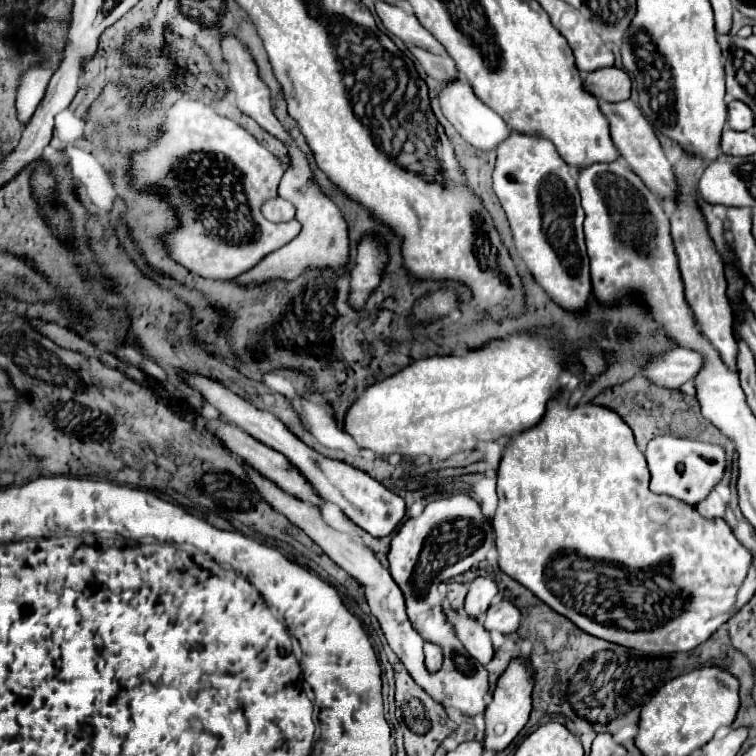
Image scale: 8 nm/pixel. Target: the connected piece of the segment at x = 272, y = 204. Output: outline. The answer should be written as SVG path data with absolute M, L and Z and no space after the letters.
M277 196L263 204L263 216L271 222L289 222L295 216L295 208L291 202Z

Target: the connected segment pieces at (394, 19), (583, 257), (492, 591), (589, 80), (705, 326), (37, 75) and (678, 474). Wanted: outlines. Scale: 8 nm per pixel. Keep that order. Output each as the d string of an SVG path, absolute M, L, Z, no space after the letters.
M375 2L375 10L377 10L383 26L391 34L401 38L403 42L421 46L423 50L429 50L431 54L447 54L445 48L435 42L433 34L429 34L413 14L407 14L403 8L387 4L387 2Z
M511 132L509 140L505 140L497 148L497 164L493 170L493 190L507 214L513 242L525 260L527 268L533 272L535 282L547 292L547 296L567 312L581 314L589 306L591 298L591 276L589 276L589 256L585 248L583 238L583 208L581 198L577 190L575 174L569 170L569 166L559 158L553 144L549 144L543 138L523 136L517 132Z
M489 576L475 578L469 584L469 594L465 598L465 612L469 616L481 618L497 594L499 594L499 590L497 590L497 584L493 582L493 578L489 578Z
M621 68L595 70L593 74L587 74L583 78L583 86L595 98L603 96L605 102L621 102L631 94L631 80Z
M683 158L679 160L679 164L675 166L675 174L679 180L679 190L681 196L677 198L675 204L675 212L671 214L671 236L675 242L675 252L679 258L679 270L683 276L683 284L685 284L685 298L689 302L689 306L693 308L695 304L695 318L697 324L703 332L703 336L717 348L721 360L725 362L725 366L729 368L737 368L737 338L733 338L733 314L731 314L731 306L727 300L727 280L725 280L725 266L715 250L713 240L707 234L707 224L703 220L703 216L697 212L697 180L695 180L695 172L697 168L703 168L705 162L701 158Z
M33 66L27 72L23 72L21 78L21 88L17 94L17 110L19 110L19 120L21 124L27 124L27 120L33 116L37 104L41 102L45 88L53 76L53 70L49 68L39 68Z
M655 436L647 444L645 458L651 472L651 490L655 494L671 494L673 498L679 498L693 506L711 492L725 470L725 452L721 446L683 440L675 436Z

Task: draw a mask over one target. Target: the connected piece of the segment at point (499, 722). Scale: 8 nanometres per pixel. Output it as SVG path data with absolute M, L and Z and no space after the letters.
M513 662L509 670L499 678L497 690L493 692L493 702L485 710L483 746L487 752L489 750L493 754L503 752L513 742L513 738L523 730L531 712L531 688L533 688L533 670L531 666L525 666L525 662Z

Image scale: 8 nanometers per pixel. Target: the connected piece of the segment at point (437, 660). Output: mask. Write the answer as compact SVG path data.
M425 642L423 650L425 650L425 664L427 664L427 668L431 672L439 670L441 664L443 664L443 650L441 650L441 646L437 646L435 642Z

